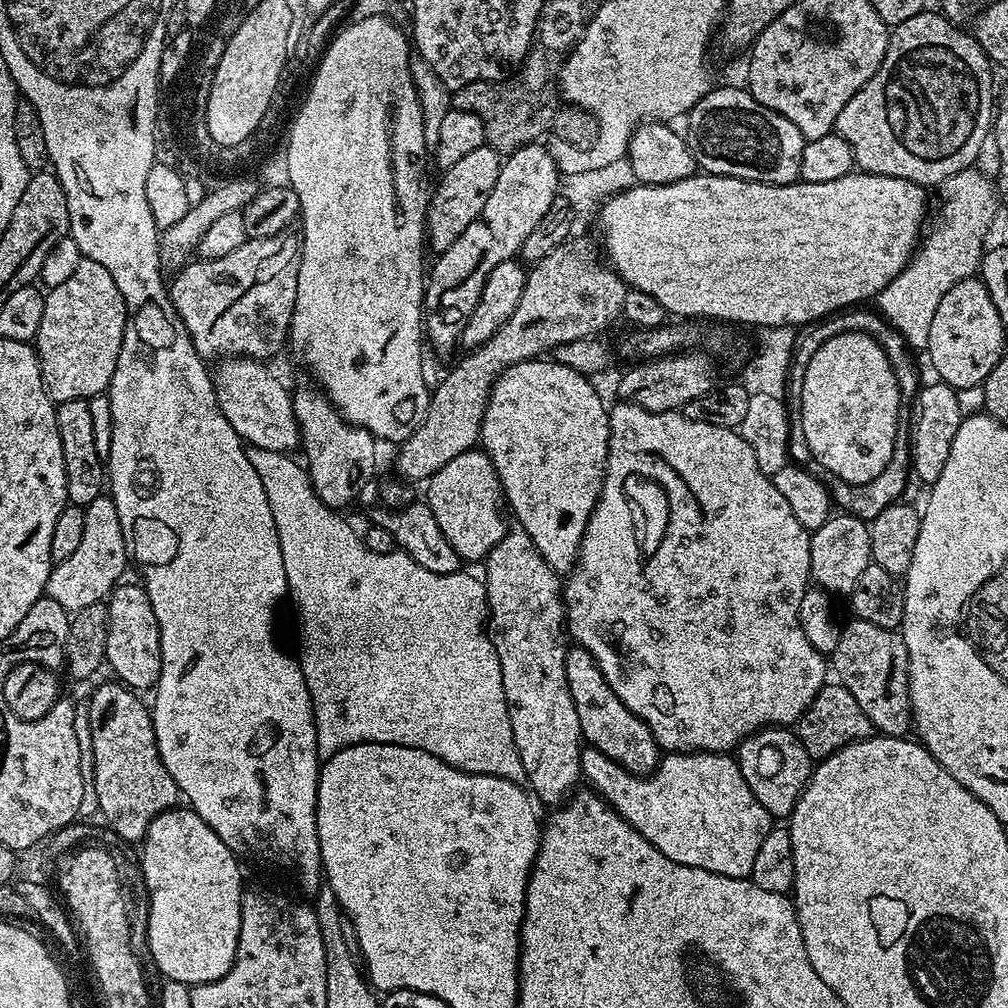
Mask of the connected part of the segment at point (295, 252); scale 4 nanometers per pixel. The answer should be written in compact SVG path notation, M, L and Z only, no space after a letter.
M281 234L278 236L267 236L266 238L247 239L238 250L226 254L226 258L214 258L213 260L197 259L196 264L188 264L176 276L176 288L172 292L172 301L186 326L188 336L194 342L194 350L205 362L216 362L225 357L248 357L252 360L268 362L271 356L276 356L280 352L280 347L286 344L290 336L292 327L292 315L294 314L294 302L298 294L298 270L300 269L300 245L302 243L299 235Z

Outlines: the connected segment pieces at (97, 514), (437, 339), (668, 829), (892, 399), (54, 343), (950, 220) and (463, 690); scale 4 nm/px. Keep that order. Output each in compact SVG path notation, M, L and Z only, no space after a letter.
M111 495L94 498L94 502L83 505L83 509L86 522L82 539L70 558L53 567L46 589L47 599L58 602L58 606L70 614L107 601L112 589L121 583L124 567L130 564L128 547L122 538L122 522L118 522L118 506L114 506Z
M543 143L527 144L518 150L507 153L503 157L500 165L500 173L498 174L498 182L494 182L494 190L490 190L490 198L486 198L486 206L482 206L482 214L478 214L478 218L474 218L474 222L470 222L470 226L466 226L466 230L461 234L454 246L450 246L446 251L439 253L435 257L436 261L431 261L430 271L426 276L426 287L424 290L424 311L422 313L422 324L426 329L426 340L432 343L432 348L440 356L448 356L460 344L460 336L464 332L466 322L470 318L470 314L474 314L474 306L478 306L478 298L482 294L482 286L486 282L486 278L490 278L490 270L494 270L494 266L498 266L498 262L506 262L513 259L519 253L522 242L526 242L526 238L534 231L534 226L538 226L538 222L542 222L543 215L550 208L550 202L554 202L554 198L561 191L560 180L562 181L562 173L557 168L556 163L552 161L552 153L547 147L543 148Z
M588 746L580 754L580 771L583 779L585 781L588 779L592 783L589 784L591 791L595 792L597 796L601 796L627 824L634 826L634 830L638 830L638 834L642 834L642 838L646 838L646 842L650 842L650 846L662 850L662 854L666 854L666 858L670 858L670 862L678 862L682 866L694 866L702 870L710 870L719 876L728 876L739 880L751 877L754 870L754 857L757 856L758 849L762 847L766 834L774 826L774 817L764 809L762 802L758 802L758 798L754 798L750 786L746 786L746 778L742 778L740 765L736 763L731 755L723 752L669 752L661 755L659 764L649 776L635 776L627 772L622 766L618 766L618 762L606 758L606 754Z
M861 332L838 334L830 338L830 342L822 342L822 346L814 350L814 358L810 358L806 376L802 378L800 413L802 434L806 434L812 457L822 462L830 474L851 484L865 484L878 478L878 474L886 470L896 449L900 413L900 383L896 369L890 366L890 358L886 358L882 346Z
M87 258L79 262L81 264L61 284L47 289L42 310L42 326L38 326L38 334L34 341L44 388L48 392L48 397L56 404L71 400L89 401L93 396L103 396L107 393L114 378L114 366L118 366L118 354L122 350L122 334L126 330L128 317L126 302L110 270L106 270L102 262L94 262Z
M975 167L962 170L939 185L940 200L944 205L933 218L933 228L923 233L918 247L908 265L895 276L876 297L875 307L902 334L902 338L913 350L927 349L930 326L942 297L950 286L973 279L984 257L986 243L984 235L996 220L998 192L991 179L987 180Z
M249 447L247 454L250 458L250 466L254 466L254 470L258 470L258 478L262 478L262 490L266 490L266 498L270 502L270 514L274 514L274 526L278 530L278 542L282 546L282 566L286 566L288 596L296 607L297 618L300 619L298 659L302 674L306 678L306 690L310 690L320 757L333 756L338 754L338 750L346 750L355 744L397 744L426 750L426 754L434 754L442 762L463 772L497 776L520 784L524 780L524 771L522 762L518 758L518 750L514 746L508 703L506 694L502 690L502 666L498 662L498 654L486 631L488 592L484 588L483 579L479 575L471 576L467 570L454 574L434 574L434 570L426 570L426 566L418 566L414 558L399 550L390 554L374 554L374 550L364 545L363 535L359 531L355 532L340 517L343 515L339 511L326 507L318 498L318 494L312 489L308 469L299 459L291 460L292 456L287 452L254 447Z

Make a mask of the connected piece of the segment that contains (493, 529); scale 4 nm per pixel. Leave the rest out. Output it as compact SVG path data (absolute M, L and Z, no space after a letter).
M473 450L458 454L458 458L450 458L450 462L446 462L446 466L442 466L442 470L435 472L432 479L427 481L426 488L426 502L434 519L446 542L450 542L450 546L454 546L460 555L461 561L483 561L488 551L502 542L506 523L504 524L505 509L502 507L500 479L487 452Z

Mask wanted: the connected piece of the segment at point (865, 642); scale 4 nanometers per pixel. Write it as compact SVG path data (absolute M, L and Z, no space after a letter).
M855 618L841 627L838 650L830 653L830 668L835 679L854 694L858 706L866 710L873 729L886 736L907 737L913 731L912 703L908 685L906 642L899 631L874 626Z

